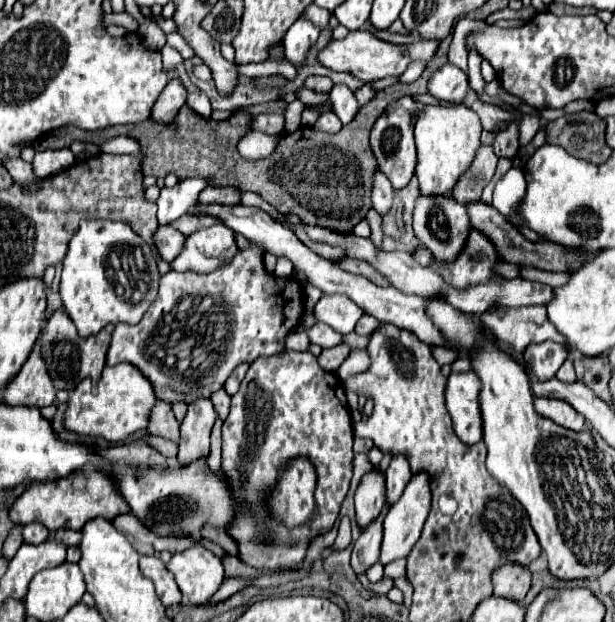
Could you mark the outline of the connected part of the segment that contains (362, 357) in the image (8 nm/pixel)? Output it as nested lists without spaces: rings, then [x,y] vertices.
[[[351,350],[349,358],[341,364],[341,368],[337,370],[337,376],[341,380],[353,376],[353,374],[361,374],[361,372],[367,372],[371,366],[371,360],[369,360],[369,354],[367,350]]]

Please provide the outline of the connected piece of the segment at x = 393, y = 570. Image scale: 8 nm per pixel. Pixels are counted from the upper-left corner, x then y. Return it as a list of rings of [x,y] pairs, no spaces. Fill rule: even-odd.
[[[396,560],[384,567],[384,576],[397,579],[405,576],[405,560]]]

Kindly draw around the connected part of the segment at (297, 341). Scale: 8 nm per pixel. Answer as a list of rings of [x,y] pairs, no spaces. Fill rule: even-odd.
[[[302,320],[296,329],[287,336],[285,345],[288,349],[295,351],[307,351],[309,347],[309,338],[307,337],[304,328],[302,328]]]

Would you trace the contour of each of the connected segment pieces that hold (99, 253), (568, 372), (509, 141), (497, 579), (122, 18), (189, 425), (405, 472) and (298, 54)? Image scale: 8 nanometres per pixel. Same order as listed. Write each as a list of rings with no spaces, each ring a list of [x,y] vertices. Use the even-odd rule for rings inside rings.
[[[85,220],[69,242],[61,272],[61,300],[81,338],[97,334],[109,324],[137,324],[155,302],[159,270],[151,246],[125,222]]]
[[[567,360],[567,362],[565,362],[561,368],[559,368],[557,378],[559,378],[561,382],[565,382],[565,384],[575,382],[575,370],[573,370],[573,362],[571,362],[571,360]]]
[[[511,122],[507,126],[507,130],[495,134],[493,150],[495,150],[497,158],[515,158],[517,148],[519,148],[519,124]]]
[[[501,566],[497,574],[493,574],[495,596],[507,598],[513,602],[523,602],[531,588],[531,572],[523,566]]]
[[[121,12],[121,14],[105,14],[105,24],[109,26],[109,24],[119,24],[119,26],[123,26],[123,28],[127,28],[127,32],[135,32],[137,30],[137,20],[131,16],[131,14],[127,14],[127,12]]]
[[[197,400],[189,406],[187,416],[181,424],[181,440],[179,440],[179,466],[189,466],[199,458],[209,456],[209,436],[211,428],[217,420],[211,400]]]
[[[393,458],[387,472],[385,472],[385,500],[389,506],[401,498],[407,482],[411,480],[411,470],[409,464],[405,464],[405,458]]]
[[[301,16],[285,34],[285,40],[283,40],[285,58],[289,62],[301,64],[301,60],[305,58],[305,50],[309,50],[309,46],[317,38],[319,38],[319,28],[313,22],[309,22],[309,18]]]

